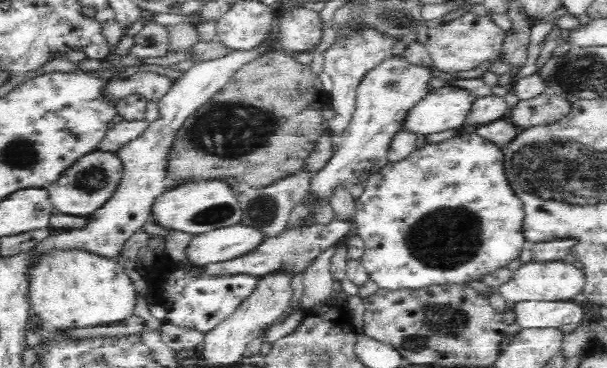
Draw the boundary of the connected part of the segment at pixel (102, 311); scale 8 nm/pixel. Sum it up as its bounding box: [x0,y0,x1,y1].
[30,250,136,331]

